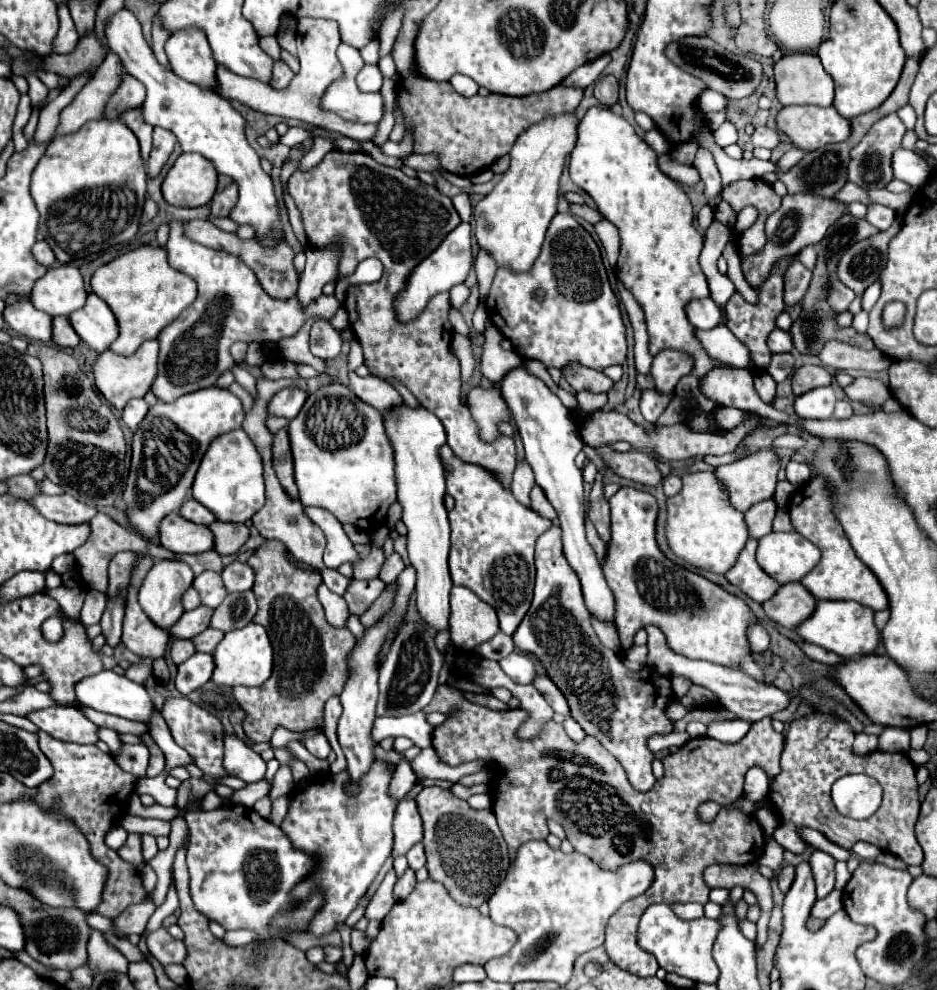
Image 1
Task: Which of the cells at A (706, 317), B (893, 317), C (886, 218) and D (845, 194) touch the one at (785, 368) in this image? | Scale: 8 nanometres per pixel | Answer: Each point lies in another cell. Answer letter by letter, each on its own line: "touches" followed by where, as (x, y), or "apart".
A: apart
B: apart
C: apart
D: apart

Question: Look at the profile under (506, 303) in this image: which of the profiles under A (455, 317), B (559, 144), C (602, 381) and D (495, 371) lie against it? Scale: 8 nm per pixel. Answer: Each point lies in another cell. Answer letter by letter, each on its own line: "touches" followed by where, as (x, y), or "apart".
A: apart
B: touches (537, 256)
C: touches (583, 367)
D: touches (496, 327)

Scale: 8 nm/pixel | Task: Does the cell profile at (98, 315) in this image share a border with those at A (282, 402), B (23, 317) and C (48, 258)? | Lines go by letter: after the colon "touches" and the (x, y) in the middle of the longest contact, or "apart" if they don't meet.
A: apart
B: apart
C: apart

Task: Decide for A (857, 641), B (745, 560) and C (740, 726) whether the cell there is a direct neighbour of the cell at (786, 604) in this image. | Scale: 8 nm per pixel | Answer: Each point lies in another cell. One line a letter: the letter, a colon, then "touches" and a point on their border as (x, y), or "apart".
A: touches (809, 618)
B: touches (773, 596)
C: apart

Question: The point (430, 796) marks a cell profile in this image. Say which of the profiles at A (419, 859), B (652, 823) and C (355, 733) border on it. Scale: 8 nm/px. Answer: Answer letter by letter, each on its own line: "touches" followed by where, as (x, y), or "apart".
A: touches (424, 853)
B: touches (501, 833)
C: apart

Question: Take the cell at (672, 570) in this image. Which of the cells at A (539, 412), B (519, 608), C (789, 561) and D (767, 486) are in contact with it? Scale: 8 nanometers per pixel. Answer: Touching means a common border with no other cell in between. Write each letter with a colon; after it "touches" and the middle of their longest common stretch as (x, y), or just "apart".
A: touches (610, 590)
B: apart
C: apart
D: apart

